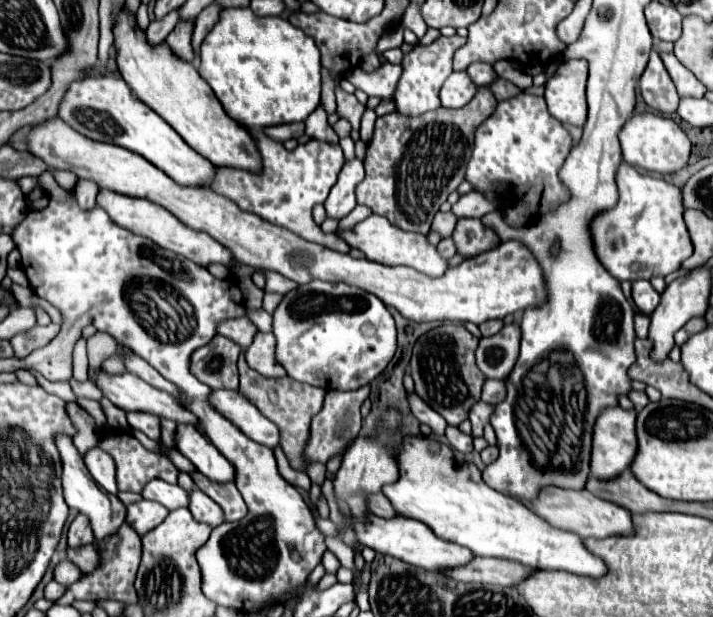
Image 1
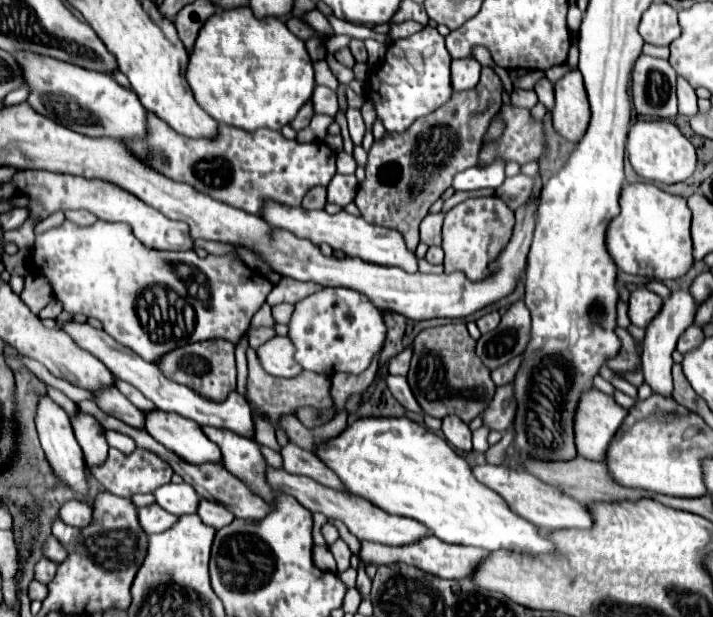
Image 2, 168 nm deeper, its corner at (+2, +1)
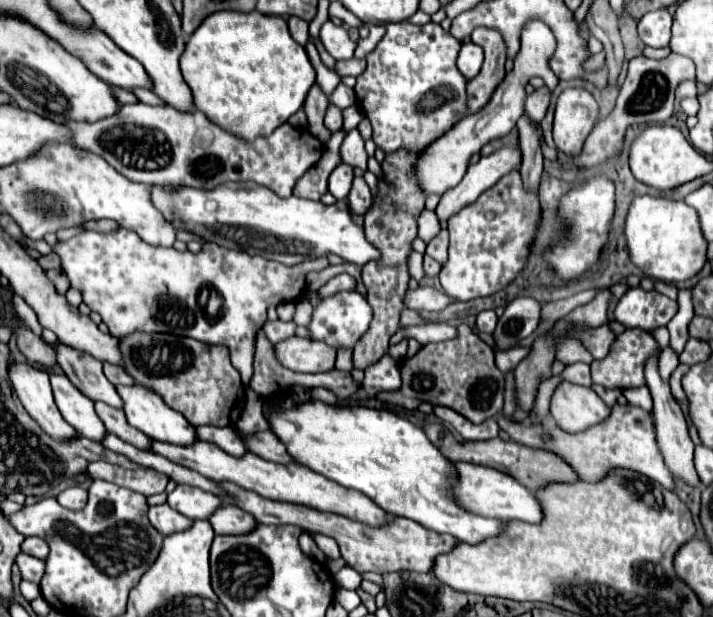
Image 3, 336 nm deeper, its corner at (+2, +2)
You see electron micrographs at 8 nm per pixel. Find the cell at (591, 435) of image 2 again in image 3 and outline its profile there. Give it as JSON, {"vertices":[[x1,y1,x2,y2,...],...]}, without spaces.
{"vertices":[[561,383,551,399,551,415,563,431,581,433,605,421,611,407,591,387]]}

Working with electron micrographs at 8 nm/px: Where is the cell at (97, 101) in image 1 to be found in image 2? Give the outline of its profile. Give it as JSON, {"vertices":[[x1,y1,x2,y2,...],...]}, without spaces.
{"vertices":[[25,50,15,52,15,60,21,66,25,86,29,88,29,106,53,122,93,138,109,136,133,140,147,132,147,110,141,106,137,94,119,86,111,76]]}

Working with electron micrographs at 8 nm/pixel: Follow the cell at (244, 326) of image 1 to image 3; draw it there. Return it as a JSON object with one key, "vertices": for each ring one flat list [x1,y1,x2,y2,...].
{"vertices":[[267,321,263,325,263,331,265,331,265,337,271,341,271,343,279,343,287,337,291,337,295,333,295,323,289,321,289,323,283,323,283,321]]}

